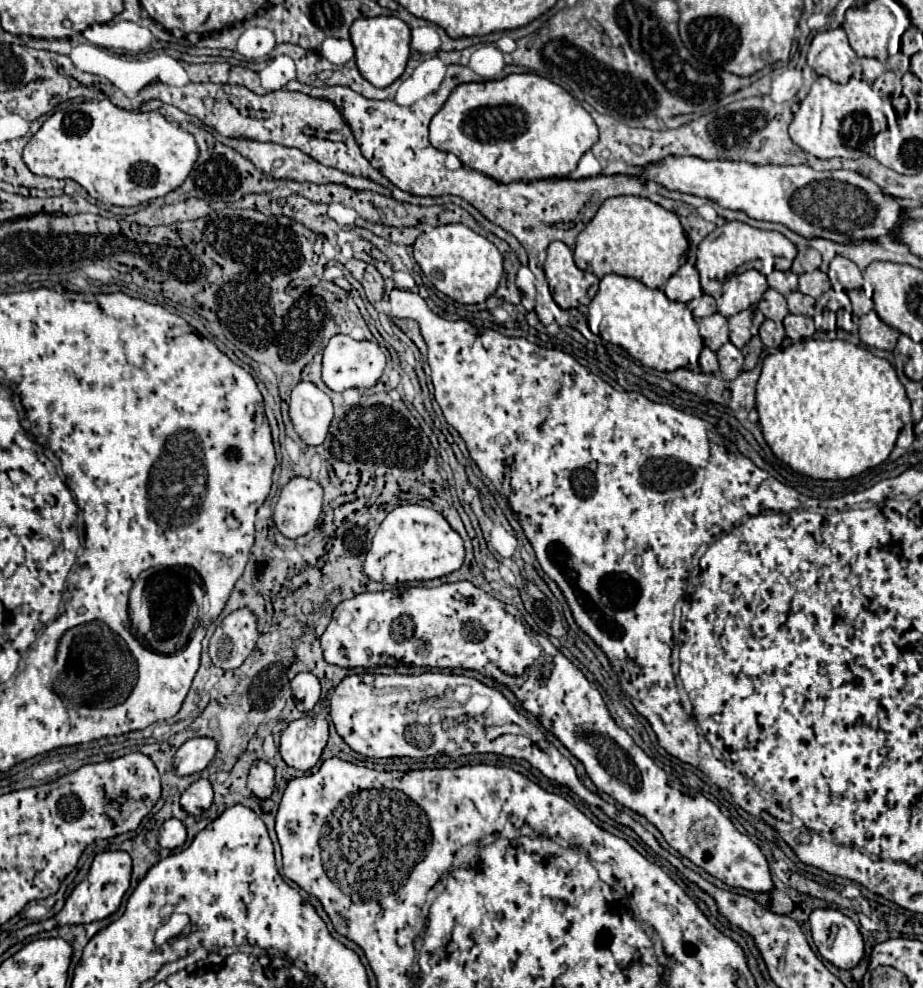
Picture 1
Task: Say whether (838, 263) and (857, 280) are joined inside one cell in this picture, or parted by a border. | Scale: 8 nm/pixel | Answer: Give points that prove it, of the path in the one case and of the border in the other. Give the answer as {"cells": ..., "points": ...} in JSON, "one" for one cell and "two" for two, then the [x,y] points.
{"cells":"one","points":[[845,276]]}

